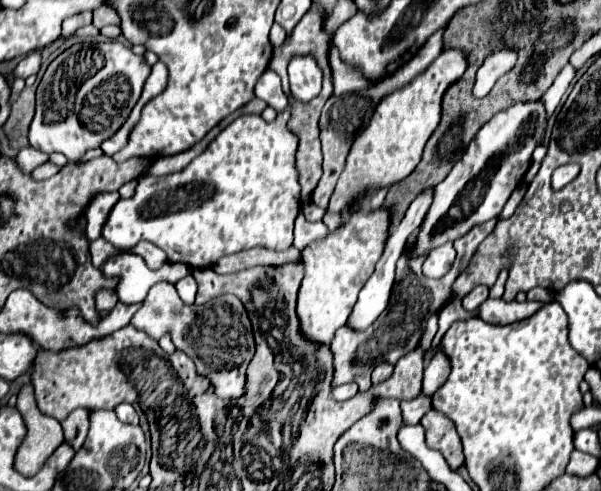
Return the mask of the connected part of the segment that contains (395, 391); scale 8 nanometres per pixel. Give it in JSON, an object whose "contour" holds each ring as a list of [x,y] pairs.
{"contour":[[[432,316],[428,320],[428,328],[420,340],[420,346],[406,354],[404,358],[400,358],[400,364],[394,366],[394,374],[382,382],[382,384],[376,384],[372,390],[374,390],[374,396],[377,398],[397,398],[399,400],[413,399],[419,395],[422,391],[422,356],[424,352],[430,348],[430,342],[434,338],[438,330],[438,324],[436,324],[436,316]]]}

